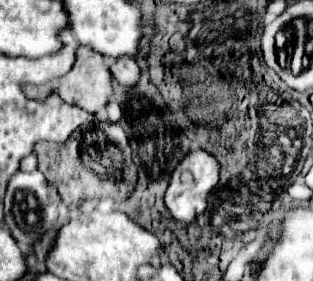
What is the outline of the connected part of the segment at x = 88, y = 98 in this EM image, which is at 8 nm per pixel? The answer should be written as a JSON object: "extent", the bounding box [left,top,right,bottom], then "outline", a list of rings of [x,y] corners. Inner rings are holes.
{"extent":[22,45,112,113],"outline":[[[80,45],[76,49],[74,67],[62,79],[58,79],[58,83],[54,83],[54,87],[34,87],[30,83],[22,83],[22,91],[28,99],[34,99],[34,101],[42,101],[42,99],[46,99],[46,95],[56,93],[64,103],[74,103],[76,107],[82,107],[84,111],[94,113],[96,109],[106,105],[108,95],[112,93],[112,75],[108,69],[108,59],[104,55],[98,55],[90,47]]]}

